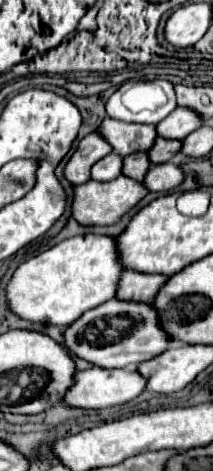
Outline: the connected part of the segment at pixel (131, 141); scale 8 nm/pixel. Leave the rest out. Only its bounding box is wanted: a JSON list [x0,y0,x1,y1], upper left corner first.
[95,118,157,156]

